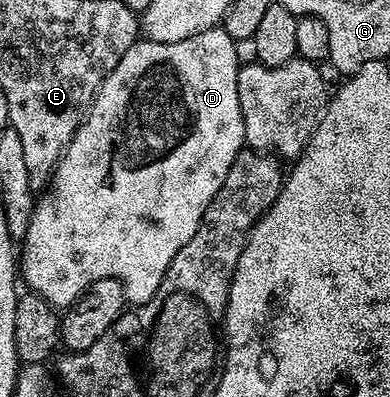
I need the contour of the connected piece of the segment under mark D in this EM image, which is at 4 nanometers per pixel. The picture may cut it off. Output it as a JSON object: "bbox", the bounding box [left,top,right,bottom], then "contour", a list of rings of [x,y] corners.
{"bbox":[19,26,245,308],"contour":[[[212,26],[207,32],[199,32],[195,36],[191,36],[187,40],[179,40],[175,44],[159,44],[148,40],[138,40],[133,43],[131,48],[127,48],[127,52],[123,52],[123,60],[119,60],[119,64],[115,64],[113,71],[103,80],[103,84],[97,89],[97,95],[93,97],[93,102],[89,105],[89,113],[86,114],[81,127],[75,132],[73,139],[67,144],[65,153],[61,159],[57,161],[57,167],[53,169],[53,177],[51,185],[47,192],[42,193],[36,199],[33,215],[31,216],[31,224],[27,224],[27,232],[24,238],[19,242],[19,274],[32,293],[38,294],[43,300],[47,300],[50,306],[54,308],[67,308],[79,297],[86,288],[91,284],[95,284],[95,280],[103,280],[104,278],[114,278],[121,282],[121,287],[125,290],[126,299],[133,306],[142,306],[147,300],[151,300],[151,296],[155,296],[155,292],[159,288],[159,284],[163,280],[163,276],[167,272],[167,268],[171,264],[171,260],[175,260],[175,252],[179,252],[179,248],[183,248],[183,244],[187,244],[187,240],[191,240],[191,236],[195,236],[195,228],[199,228],[199,224],[203,220],[203,212],[207,212],[207,208],[211,204],[211,200],[215,200],[215,192],[219,192],[219,188],[223,188],[223,180],[227,180],[227,172],[231,172],[231,164],[235,160],[235,156],[245,146],[245,129],[243,128],[243,112],[239,108],[239,84],[237,83],[237,72],[239,63],[237,60],[237,44],[231,36],[227,36],[227,32],[221,26]]]}

